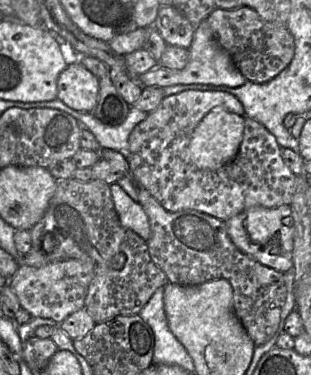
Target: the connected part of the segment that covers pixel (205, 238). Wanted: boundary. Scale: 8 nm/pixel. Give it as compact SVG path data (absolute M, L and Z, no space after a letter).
M101 148L96 151L101 159L117 163L117 167L124 172L123 177L129 178L138 193L138 203L145 211L150 224L151 235L147 241L149 255L152 261L166 274L168 282L178 285L199 285L216 279L227 280L233 289L233 308L255 346L268 342L279 327L282 308L284 306L287 289L284 274L267 267L240 251L232 242L227 231L226 223L209 214L193 209L167 211L133 176L127 159L118 151Z

